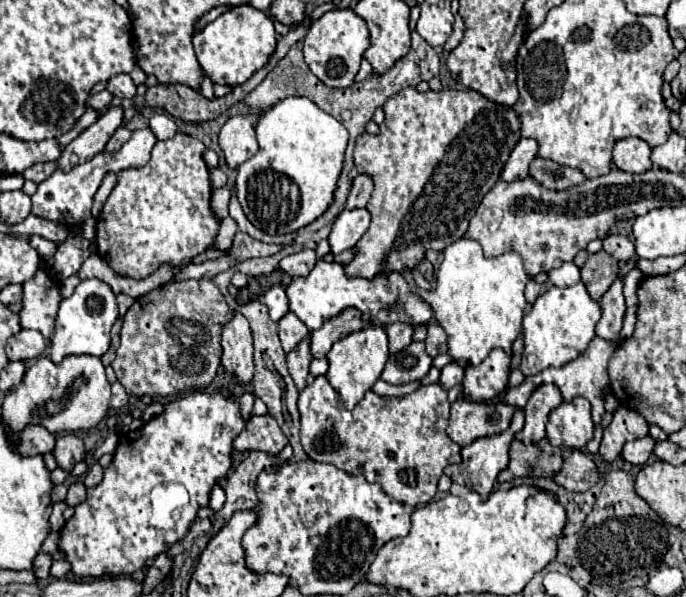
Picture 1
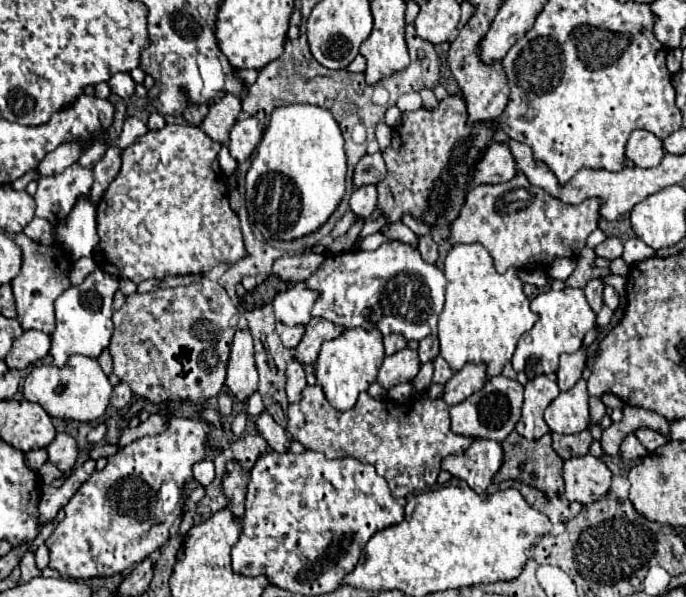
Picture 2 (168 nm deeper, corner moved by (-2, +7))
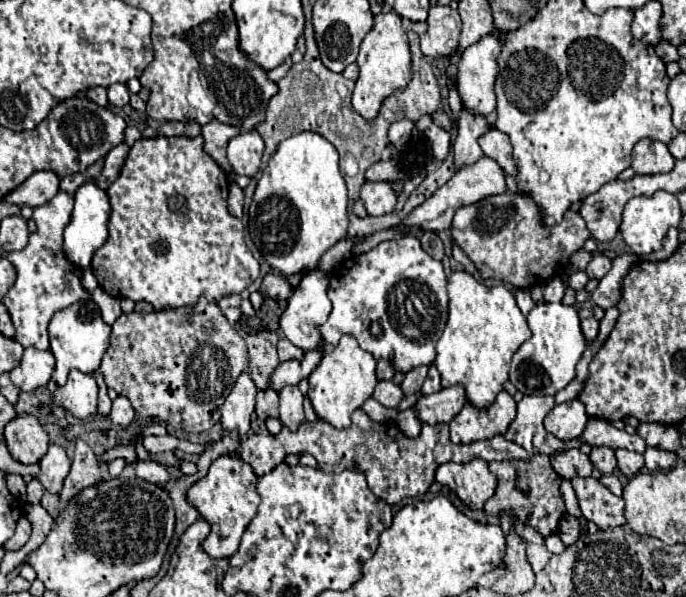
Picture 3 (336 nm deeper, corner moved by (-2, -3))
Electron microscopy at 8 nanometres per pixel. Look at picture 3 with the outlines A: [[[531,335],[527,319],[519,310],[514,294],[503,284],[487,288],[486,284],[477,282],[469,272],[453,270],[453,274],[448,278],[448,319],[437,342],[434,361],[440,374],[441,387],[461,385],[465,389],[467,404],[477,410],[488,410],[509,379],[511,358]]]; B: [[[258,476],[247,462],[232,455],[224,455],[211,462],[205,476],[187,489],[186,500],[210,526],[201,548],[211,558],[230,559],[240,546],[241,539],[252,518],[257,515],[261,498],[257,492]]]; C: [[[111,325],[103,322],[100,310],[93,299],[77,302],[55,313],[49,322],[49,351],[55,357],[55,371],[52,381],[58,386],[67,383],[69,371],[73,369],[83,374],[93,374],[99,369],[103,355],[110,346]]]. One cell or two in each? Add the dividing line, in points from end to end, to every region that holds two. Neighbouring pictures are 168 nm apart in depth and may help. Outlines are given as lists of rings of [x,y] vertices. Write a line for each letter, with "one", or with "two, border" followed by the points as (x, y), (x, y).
A: one
B: one
C: one

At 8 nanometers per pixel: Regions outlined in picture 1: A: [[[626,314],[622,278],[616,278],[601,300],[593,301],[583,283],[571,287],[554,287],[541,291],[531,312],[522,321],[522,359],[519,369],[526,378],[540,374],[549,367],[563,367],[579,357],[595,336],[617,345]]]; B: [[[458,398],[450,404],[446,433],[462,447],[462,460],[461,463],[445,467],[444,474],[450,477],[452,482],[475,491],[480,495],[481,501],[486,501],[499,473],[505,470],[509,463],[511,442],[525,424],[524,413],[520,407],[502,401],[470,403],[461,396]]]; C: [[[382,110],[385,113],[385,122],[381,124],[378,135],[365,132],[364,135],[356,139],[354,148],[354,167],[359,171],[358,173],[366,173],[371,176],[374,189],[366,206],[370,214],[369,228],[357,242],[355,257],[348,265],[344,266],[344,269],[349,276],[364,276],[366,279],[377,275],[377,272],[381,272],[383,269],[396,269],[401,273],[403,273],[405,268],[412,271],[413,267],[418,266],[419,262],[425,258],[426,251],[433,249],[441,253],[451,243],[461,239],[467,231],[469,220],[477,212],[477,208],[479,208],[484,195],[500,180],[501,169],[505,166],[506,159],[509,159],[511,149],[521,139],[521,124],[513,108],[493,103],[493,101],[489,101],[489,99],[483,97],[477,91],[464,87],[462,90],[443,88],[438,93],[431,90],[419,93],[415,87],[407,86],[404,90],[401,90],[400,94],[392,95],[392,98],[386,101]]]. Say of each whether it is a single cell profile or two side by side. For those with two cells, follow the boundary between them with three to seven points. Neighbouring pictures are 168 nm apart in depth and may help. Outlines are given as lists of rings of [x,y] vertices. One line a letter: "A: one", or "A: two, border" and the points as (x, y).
A: two, border (598, 302), (601, 314), (600, 319), (595, 325), (596, 335)
B: two, border (521, 409), (512, 417), (506, 430), (498, 434), (475, 438), (462, 447)
C: one

